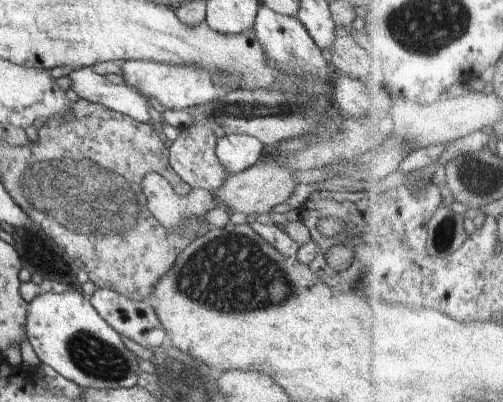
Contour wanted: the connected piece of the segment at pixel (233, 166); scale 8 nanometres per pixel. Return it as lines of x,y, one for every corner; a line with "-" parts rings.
225,134
217,141
216,157
226,167
226,173
238,173
265,158
264,142
248,134

